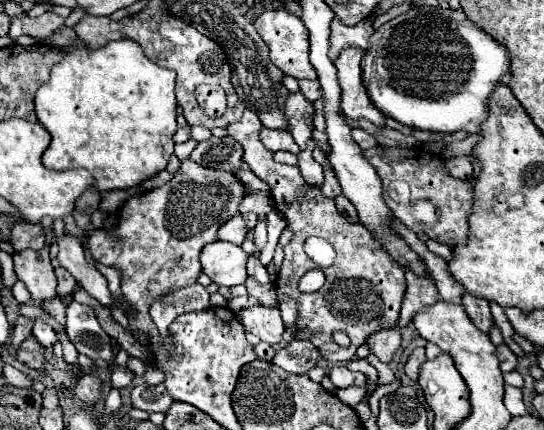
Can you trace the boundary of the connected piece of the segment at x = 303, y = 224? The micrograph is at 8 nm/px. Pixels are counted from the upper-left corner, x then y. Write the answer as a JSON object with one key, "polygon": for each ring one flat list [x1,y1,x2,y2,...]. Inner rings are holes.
{"polygon":[[245,110,239,122,227,126,227,134,243,146,243,160,249,164,255,176,269,184,277,210,283,212,283,216,287,218,287,228,293,230,293,238,285,246,285,260,275,284,279,298,283,294,289,294,299,302,299,332,295,334,295,338,313,342,321,356,329,362,353,360,357,348,373,332,383,328,395,328,399,324,399,308,405,294,403,266,383,248,379,238,373,236,363,224,351,224,345,216,341,216,333,200,325,198,319,188,309,186,299,174,297,166,277,164,273,160,273,154,261,144,259,130,261,122,257,120,257,114,251,110],[307,236,325,238,337,254,333,266,321,268,327,282,315,294,301,294,297,288,297,282,305,272,319,268,303,250,303,240],[333,332,345,332,351,338,351,344,347,348,335,344]]}

